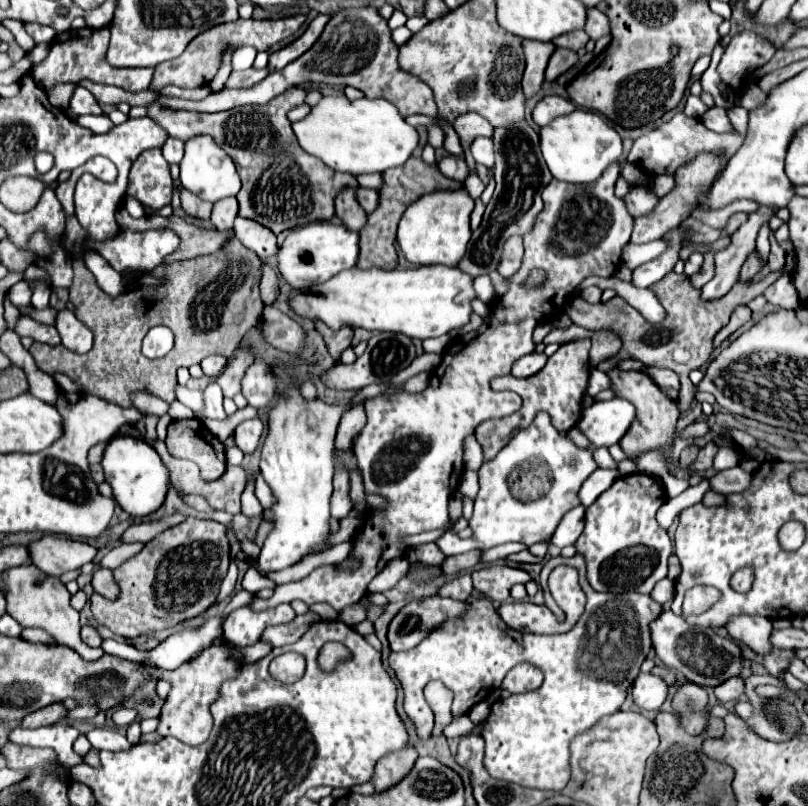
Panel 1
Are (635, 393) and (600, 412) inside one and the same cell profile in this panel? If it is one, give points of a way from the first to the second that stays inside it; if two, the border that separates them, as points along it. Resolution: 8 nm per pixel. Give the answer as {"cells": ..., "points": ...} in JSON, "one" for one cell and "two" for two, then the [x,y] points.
{"cells":"two","points":[[614,397],[627,399],[636,408],[635,422],[632,423],[624,438],[620,439],[619,444]]}

